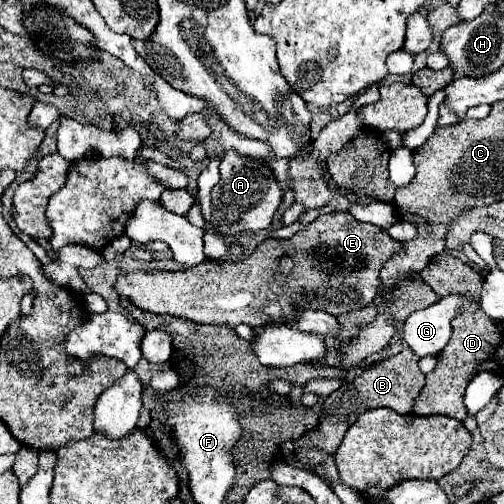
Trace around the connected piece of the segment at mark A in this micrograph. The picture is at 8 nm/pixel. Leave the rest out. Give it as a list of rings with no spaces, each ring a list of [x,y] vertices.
[[[234,149],[224,151],[220,163],[220,181],[212,191],[214,231],[222,237],[236,237],[242,231],[258,233],[266,229],[282,203],[284,189],[278,185],[266,161],[244,157]]]

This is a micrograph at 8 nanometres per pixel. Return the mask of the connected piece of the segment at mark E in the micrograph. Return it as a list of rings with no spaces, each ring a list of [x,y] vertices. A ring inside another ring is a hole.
[[[334,211],[320,215],[290,239],[262,241],[244,261],[206,259],[192,269],[174,273],[120,273],[114,291],[150,313],[166,313],[196,323],[230,327],[246,323],[260,327],[276,321],[292,321],[298,307],[314,307],[332,315],[366,307],[374,301],[378,271],[390,251],[394,251],[394,239],[384,229],[360,223],[346,211]],[[284,255],[290,255],[294,261],[294,271],[288,277],[276,273],[276,265]]]

